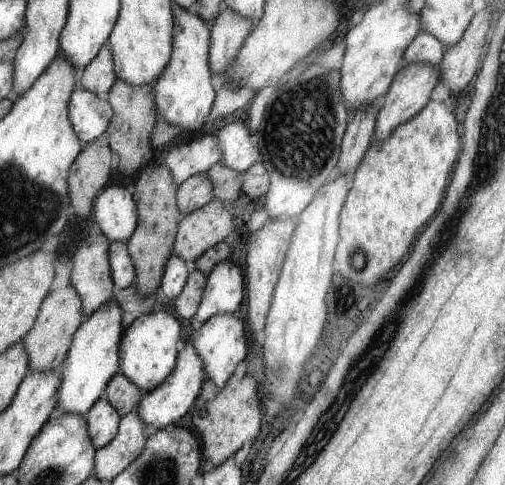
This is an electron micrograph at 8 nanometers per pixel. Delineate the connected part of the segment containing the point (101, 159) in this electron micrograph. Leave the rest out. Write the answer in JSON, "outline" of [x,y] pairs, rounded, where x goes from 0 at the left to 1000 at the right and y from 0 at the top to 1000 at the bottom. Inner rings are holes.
{"outline":[[[196,295],[160,313],[135,363],[141,439],[156,449],[180,445],[182,416],[216,375],[220,363],[220,318],[214,303]]]}

